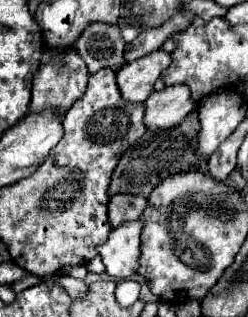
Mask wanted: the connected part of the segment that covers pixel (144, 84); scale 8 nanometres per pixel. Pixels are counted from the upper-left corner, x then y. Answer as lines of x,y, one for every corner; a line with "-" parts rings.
153,51
133,63
117,69
117,87
121,97
129,103
143,103
153,91
153,83
163,69
171,65
171,57
165,51

